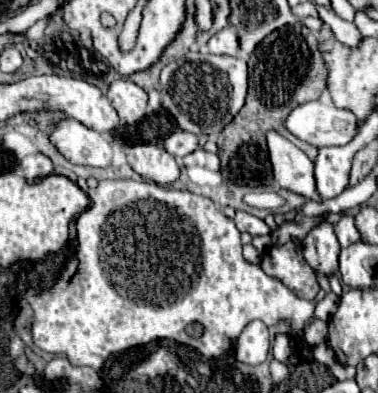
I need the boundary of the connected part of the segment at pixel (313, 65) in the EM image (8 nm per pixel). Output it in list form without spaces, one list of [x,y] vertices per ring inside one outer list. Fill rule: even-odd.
[[[286,25],[270,33],[250,55],[248,61],[250,85],[242,111],[224,127],[218,137],[220,173],[224,181],[236,185],[272,185],[272,165],[266,149],[266,131],[276,129],[282,135],[290,135],[284,129],[286,115],[300,103],[314,101],[326,89],[326,65],[318,49],[316,35],[304,25]]]

